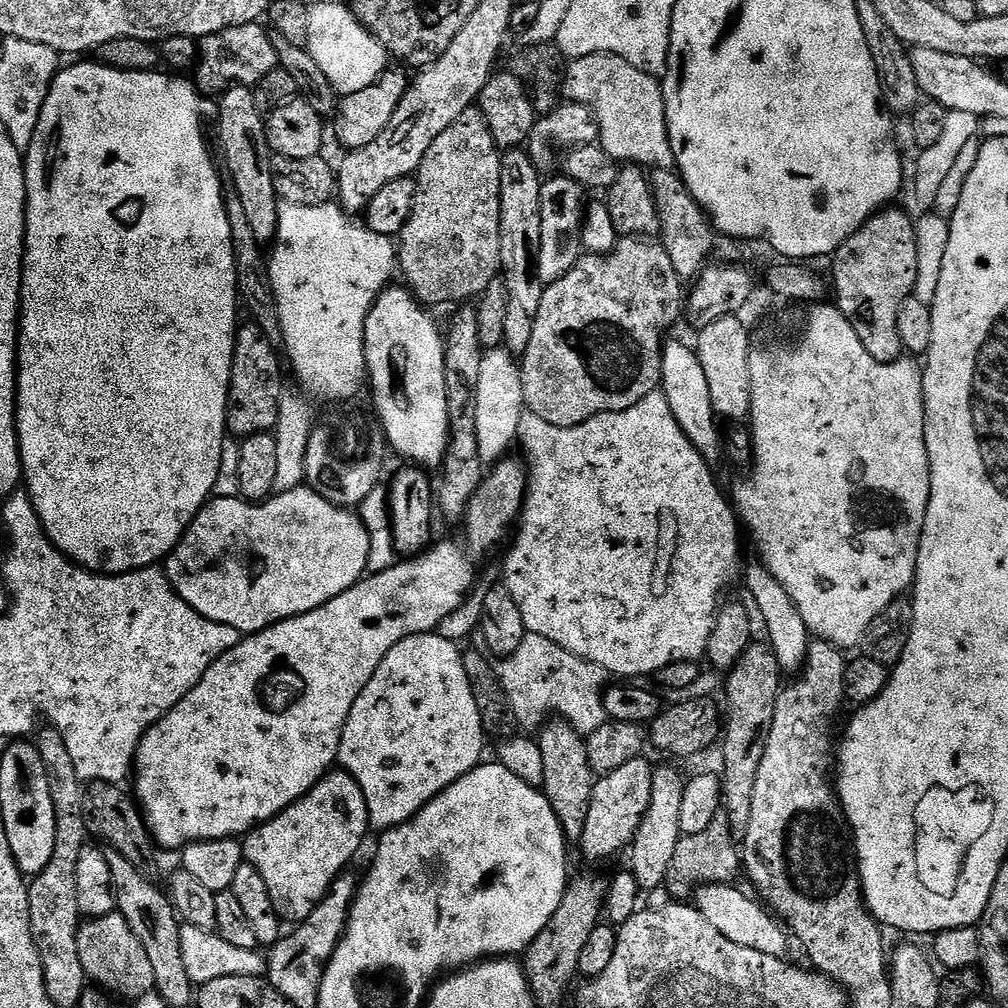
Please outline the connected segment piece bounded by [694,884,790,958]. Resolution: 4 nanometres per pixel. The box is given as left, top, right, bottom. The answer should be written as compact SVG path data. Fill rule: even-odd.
M704 884L694 893L694 907L700 911L702 918L706 918L706 922L710 922L710 926L714 926L714 930L718 930L718 934L726 934L730 942L738 942L738 946L759 950L762 954L787 957L790 936L785 925L759 899L751 900L736 887L732 884Z

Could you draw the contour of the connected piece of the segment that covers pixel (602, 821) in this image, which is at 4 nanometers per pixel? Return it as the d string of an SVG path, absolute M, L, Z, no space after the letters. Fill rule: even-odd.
M641 758L626 762L626 766L597 779L594 794L590 798L590 814L586 816L586 830L578 841L578 848L584 851L586 859L608 860L631 845L634 834L650 806L654 768L646 761L647 759Z

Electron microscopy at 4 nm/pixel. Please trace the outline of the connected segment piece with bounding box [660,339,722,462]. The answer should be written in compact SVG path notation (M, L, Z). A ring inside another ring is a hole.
M669 339L664 346L660 378L663 394L670 402L670 410L678 426L682 426L682 432L686 434L686 438L690 438L690 442L702 453L705 460L716 462L716 459L722 456L722 432L720 436L720 428L716 425L718 417L711 401L709 383L697 353L691 347L688 349L682 341Z

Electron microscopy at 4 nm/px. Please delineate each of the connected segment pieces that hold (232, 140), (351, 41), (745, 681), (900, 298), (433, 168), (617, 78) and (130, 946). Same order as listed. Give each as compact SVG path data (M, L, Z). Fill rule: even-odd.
M234 84L231 88L225 88L219 93L220 109L216 112L216 136L220 139L220 148L224 151L224 162L228 166L228 172L232 175L231 191L242 198L242 206L250 226L254 230L254 238L258 238L261 246L268 246L276 239L278 230L278 214L280 213L281 199L276 194L274 186L274 174L272 173L273 150L268 144L268 126L266 116L256 101L255 91L246 84Z
M313 3L308 13L310 14L308 53L326 73L326 78L330 78L337 93L349 96L358 90L366 90L366 86L380 79L381 74L389 67L390 53L360 23L347 3L316 5Z
M754 642L750 647L747 648L746 653L743 654L739 662L736 663L732 671L727 675L726 682L726 696L728 698L728 708L726 704L726 723L724 726L724 735L722 738L722 748L724 744L724 776L722 775L722 808L728 817L730 826L732 827L733 833L737 837L743 838L746 834L748 827L750 826L750 816L754 814L754 788L755 783L758 782L758 768L762 766L762 754L766 754L766 742L770 738L770 727L772 727L774 722L774 710L777 709L777 699L780 696L780 689L782 687L782 681L780 681L780 676L782 677L782 669L780 663L777 660L777 656L771 650L771 647L764 642Z
M888 206L883 210L871 216L870 219L848 239L841 248L834 254L832 264L832 284L836 287L836 300L834 299L835 307L839 308L840 313L849 320L854 326L854 334L858 334L858 338L862 338L862 346L866 346L870 358L878 358L878 362L883 364L892 364L894 361L901 359L905 355L904 347L902 346L902 338L898 338L898 310L902 310L902 302L906 302L906 298L910 298L917 291L920 283L920 251L918 250L918 242L916 241L916 220L913 217L908 217L902 209L897 206Z
M473 106L462 110L458 118L451 126L446 126L438 138L430 145L430 150L426 150L426 158L422 158L419 168L414 173L416 182L416 197L414 198L414 210L410 210L410 218L406 226L400 231L398 237L398 268L404 271L403 283L407 285L413 296L425 306L432 304L452 304L460 306L465 302L475 301L501 275L500 267L500 157L501 149L496 147L494 134L490 132L490 126L486 122L486 114L478 106Z
M599 52L586 54L582 58L571 61L564 69L563 95L573 104L584 104L588 107L599 124L599 145L617 162L631 162L636 166L649 166L656 170L672 170L676 168L674 150L668 137L668 123L664 109L664 89L661 81L655 76L638 70L638 66L630 66L626 58Z
M119 911L111 912L105 916L94 916L85 919L81 923L78 930L78 958L82 958L82 970L85 977L91 983L93 980L96 983L93 985L99 986L103 991L111 994L113 997L135 1002L141 996L149 995L155 989L154 969L150 958L146 954L142 942L138 942L138 934L134 934L134 930L130 930L130 922L126 922L126 918L121 916Z

